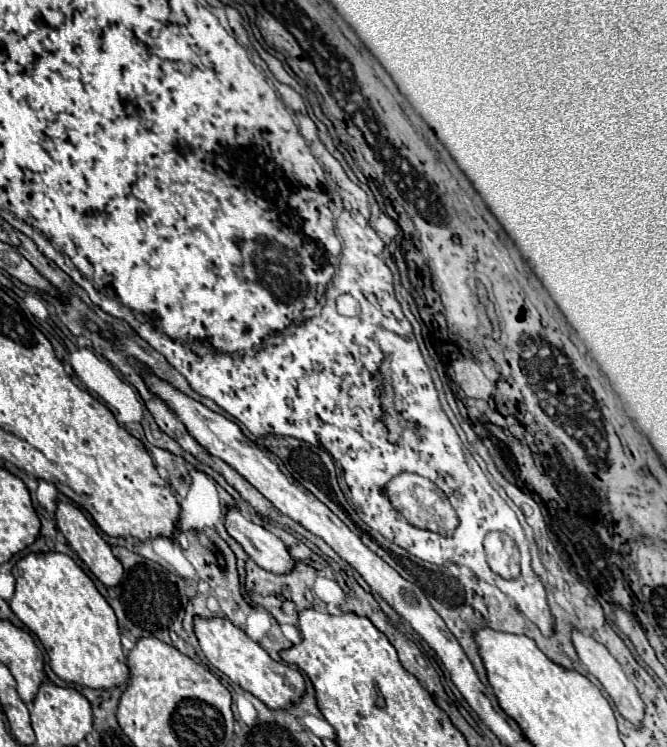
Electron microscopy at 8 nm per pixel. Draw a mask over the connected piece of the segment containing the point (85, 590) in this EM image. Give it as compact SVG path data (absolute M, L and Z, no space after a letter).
M31 552L13 566L13 576L17 584L9 606L37 634L51 658L51 670L61 680L87 688L113 688L129 680L117 616L73 558L59 552Z

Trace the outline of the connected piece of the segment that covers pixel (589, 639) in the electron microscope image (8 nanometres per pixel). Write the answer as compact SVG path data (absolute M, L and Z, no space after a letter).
M573 628L571 642L579 660L587 666L589 674L593 674L607 694L615 700L619 712L633 724L637 724L643 716L643 702L639 698L637 688L627 680L625 672L621 670L619 662L609 654L609 650L599 644L593 636Z

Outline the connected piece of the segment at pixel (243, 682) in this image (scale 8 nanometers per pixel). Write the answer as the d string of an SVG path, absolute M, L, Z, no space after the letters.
M195 618L195 636L197 636L207 660L217 670L221 670L225 676L229 676L237 686L241 686L243 690L247 690L255 698L259 698L267 708L285 710L303 698L303 694L305 694L303 674L293 666L275 662L257 642L253 642L243 630L235 628L229 620Z

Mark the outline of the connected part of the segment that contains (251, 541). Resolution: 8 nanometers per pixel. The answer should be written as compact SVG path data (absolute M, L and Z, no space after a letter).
M229 508L225 520L227 532L243 546L243 550L261 568L273 574L291 574L297 566L295 558L289 554L287 546L263 526L247 520L239 510Z

